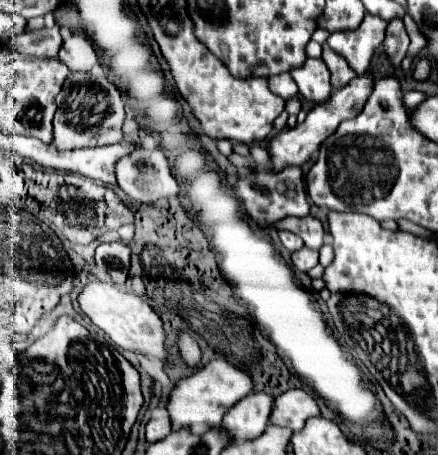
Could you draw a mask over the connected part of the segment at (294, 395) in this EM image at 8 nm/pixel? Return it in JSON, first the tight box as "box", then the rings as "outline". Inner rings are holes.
{"box":[269,390,319,432],"outline":[[[287,390],[273,400],[273,408],[269,414],[269,424],[291,428],[293,432],[303,430],[307,418],[319,416],[319,406],[311,394],[305,390]]]}

